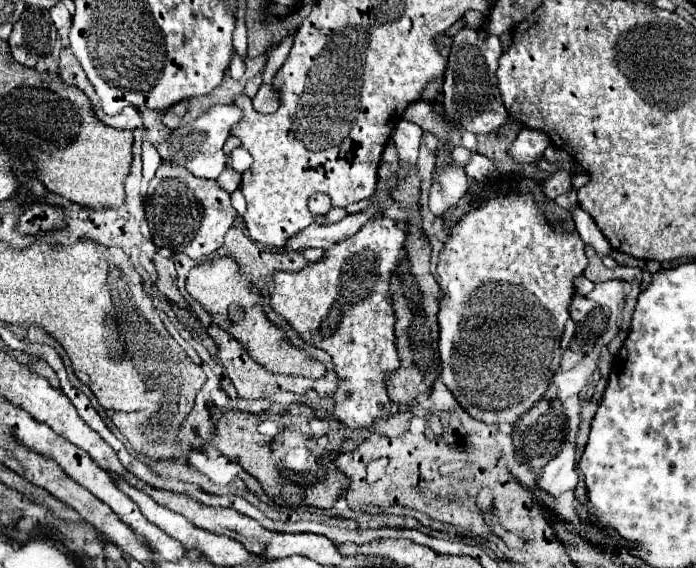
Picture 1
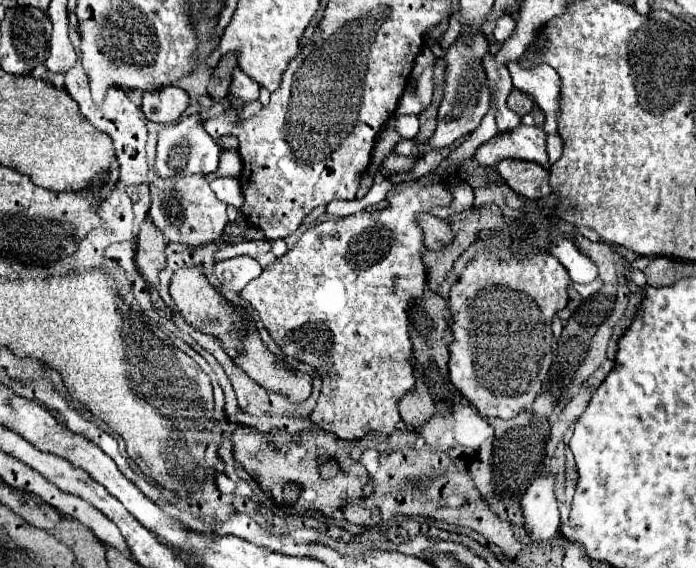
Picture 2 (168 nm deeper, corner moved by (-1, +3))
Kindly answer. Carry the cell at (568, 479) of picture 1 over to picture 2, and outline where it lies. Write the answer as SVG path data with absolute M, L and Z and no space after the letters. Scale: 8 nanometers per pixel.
M553 473L537 477L521 497L521 509L525 515L525 529L531 533L533 541L549 541L561 525L557 497L555 497L557 477Z

